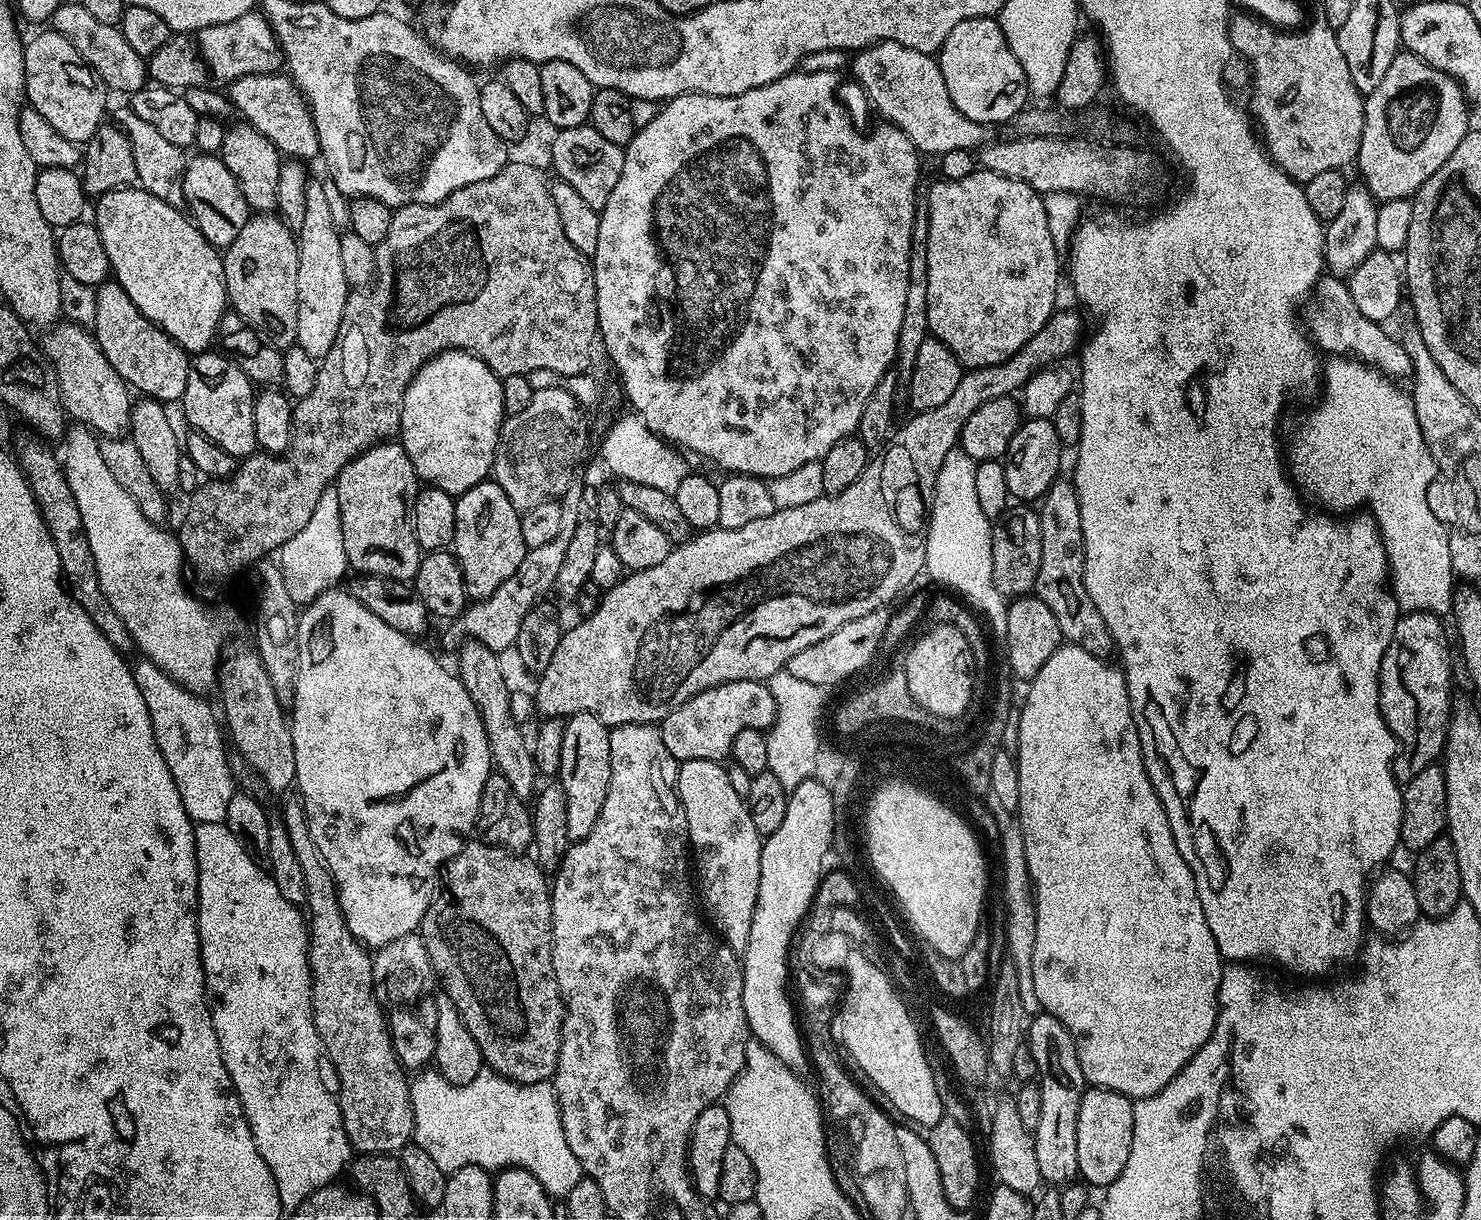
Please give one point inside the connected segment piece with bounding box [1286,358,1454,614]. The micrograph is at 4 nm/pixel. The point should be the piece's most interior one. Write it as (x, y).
(1362, 445)

